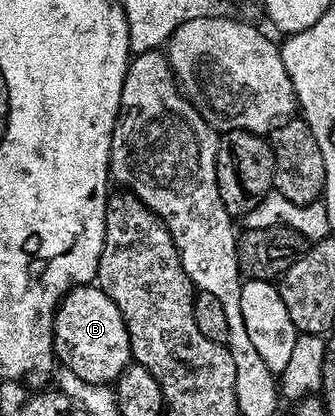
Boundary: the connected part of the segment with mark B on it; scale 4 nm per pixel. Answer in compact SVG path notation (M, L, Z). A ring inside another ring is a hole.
M98 285L74 287L60 302L55 311L55 357L66 370L98 386L118 382L124 370L132 365L131 341L121 308Z

